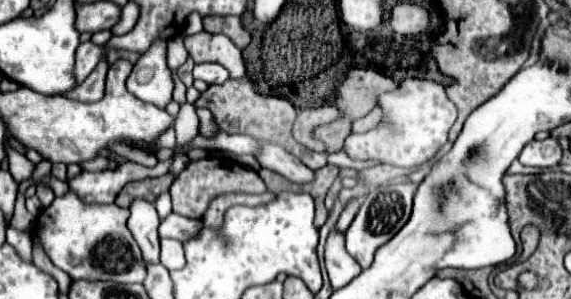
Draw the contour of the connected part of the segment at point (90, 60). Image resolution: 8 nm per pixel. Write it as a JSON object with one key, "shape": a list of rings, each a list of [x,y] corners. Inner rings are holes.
{"shape":[[[90,41],[82,43],[76,49],[76,63],[74,63],[74,79],[76,79],[76,83],[82,83],[90,75],[90,71],[102,59],[102,53],[104,53],[104,47],[98,47],[98,45],[90,43]]]}

